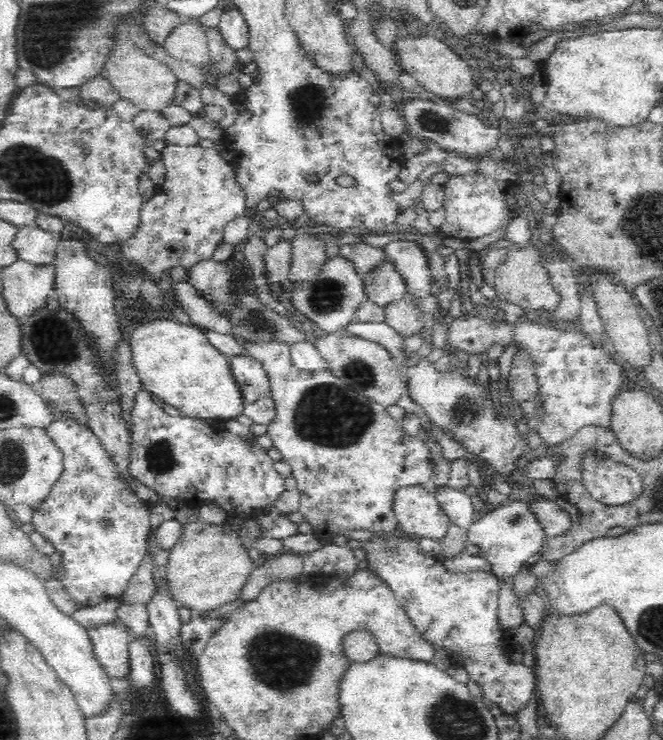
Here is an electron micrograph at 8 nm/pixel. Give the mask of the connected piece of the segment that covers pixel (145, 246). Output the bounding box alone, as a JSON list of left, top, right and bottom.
[117,143,247,283]

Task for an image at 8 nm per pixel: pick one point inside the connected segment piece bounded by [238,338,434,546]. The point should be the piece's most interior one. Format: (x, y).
(348, 456)

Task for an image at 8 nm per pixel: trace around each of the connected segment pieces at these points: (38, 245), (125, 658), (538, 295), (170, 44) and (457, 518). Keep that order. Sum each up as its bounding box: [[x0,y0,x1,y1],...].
[[11,225,59,264],[87,623,130,678],[495,245,560,314],[164,22,209,67],[436,485,477,529]]

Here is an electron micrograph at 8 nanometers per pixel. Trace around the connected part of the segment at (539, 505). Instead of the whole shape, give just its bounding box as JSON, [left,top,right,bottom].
[529,497,572,537]

